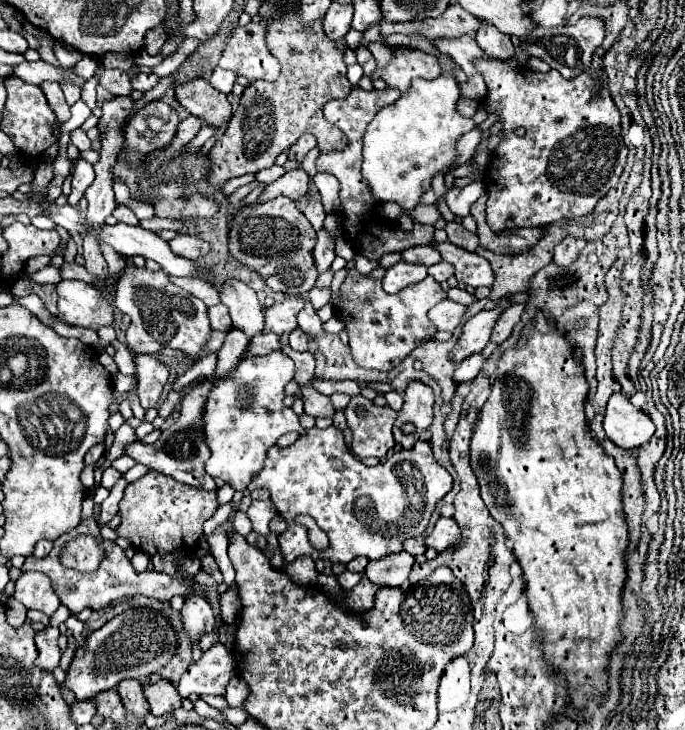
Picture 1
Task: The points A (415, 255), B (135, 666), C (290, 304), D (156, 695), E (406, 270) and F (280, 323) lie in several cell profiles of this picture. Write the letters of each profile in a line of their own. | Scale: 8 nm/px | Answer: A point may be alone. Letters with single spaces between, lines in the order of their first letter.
A
B
C F
D
E

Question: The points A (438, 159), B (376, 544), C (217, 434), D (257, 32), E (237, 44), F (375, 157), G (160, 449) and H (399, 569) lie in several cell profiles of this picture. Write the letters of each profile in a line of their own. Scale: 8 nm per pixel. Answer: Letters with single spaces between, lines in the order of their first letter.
A F
B
C
D E
G
H

